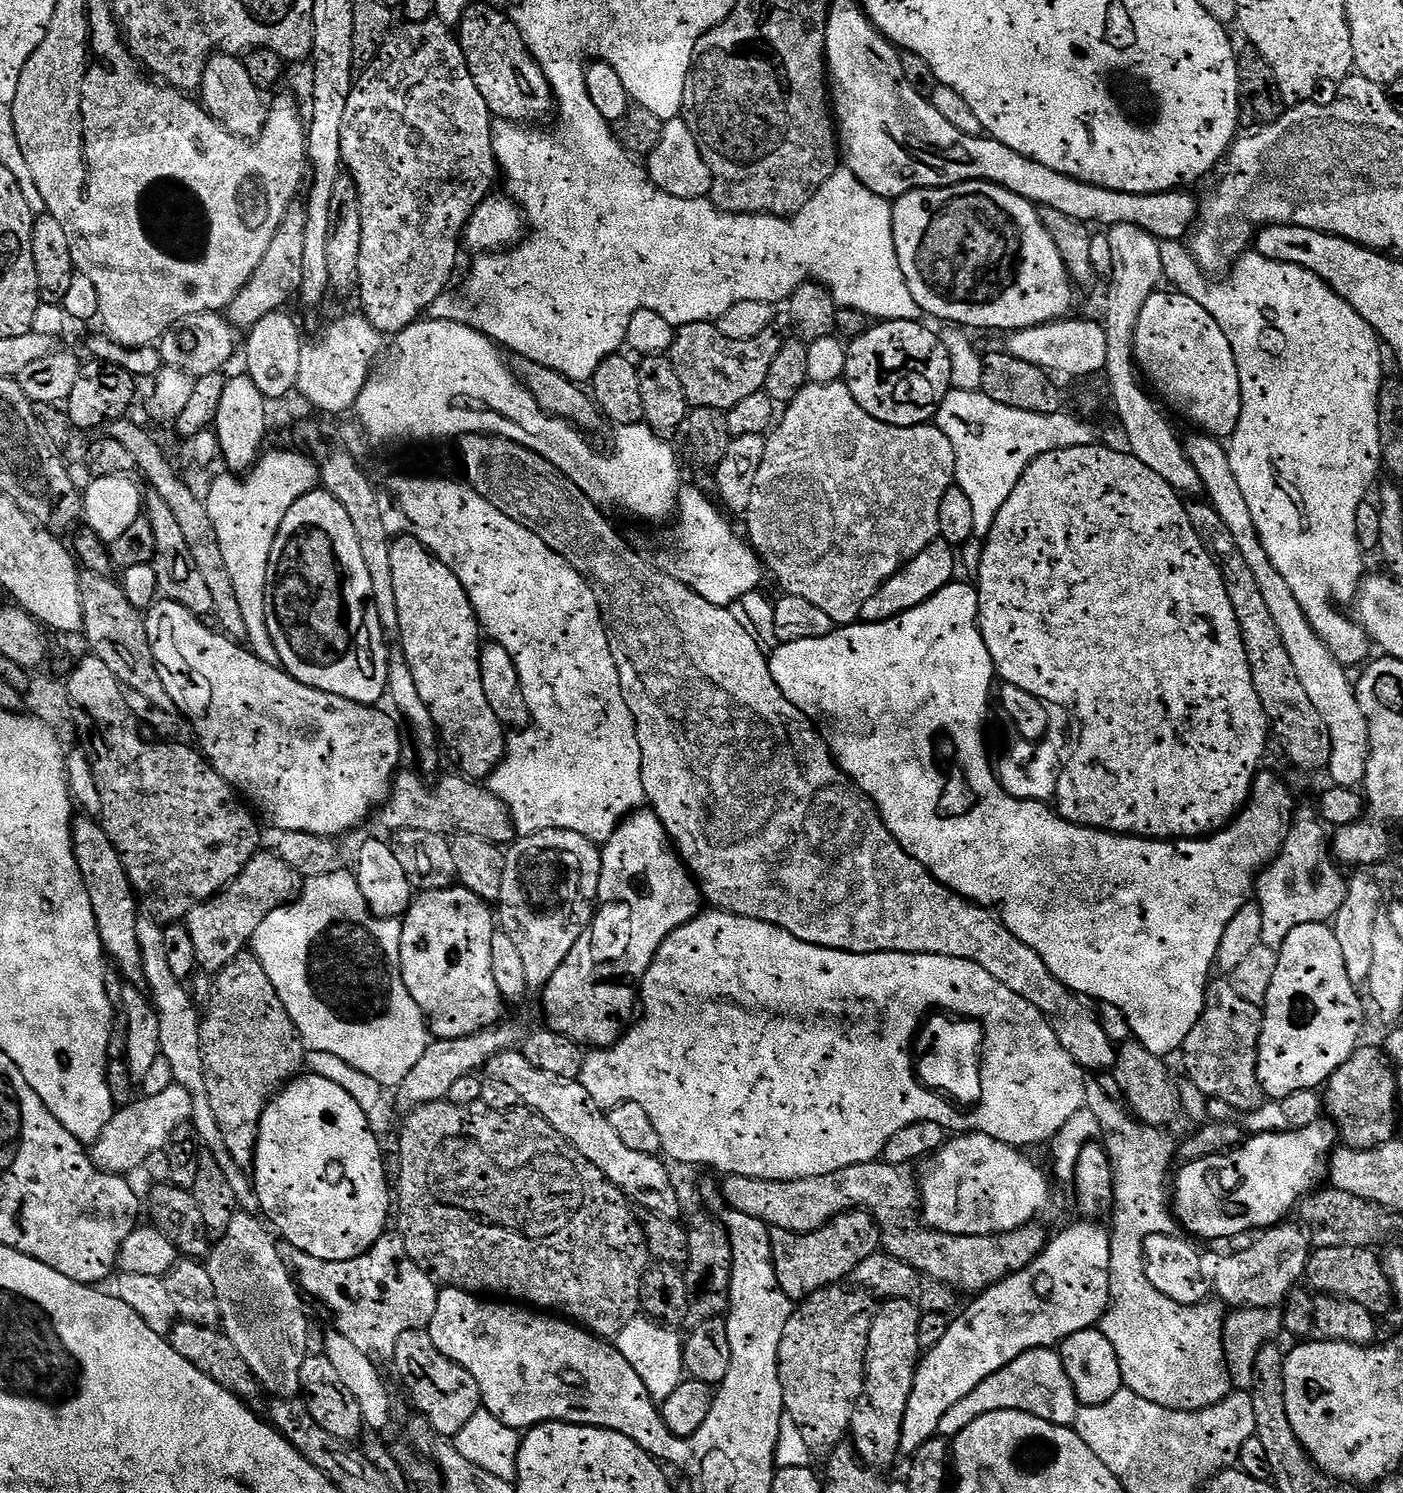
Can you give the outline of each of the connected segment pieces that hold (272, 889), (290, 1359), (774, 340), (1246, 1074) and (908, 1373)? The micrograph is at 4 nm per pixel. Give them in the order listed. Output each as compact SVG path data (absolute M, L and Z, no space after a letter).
M261 850L257 852L255 856L250 858L250 862L242 870L242 874L238 874L238 878L234 878L223 892L210 897L209 900L198 906L194 906L194 910L190 910L190 914L186 918L186 927L194 942L197 965L201 969L205 968L209 974L223 970L235 956L239 956L251 945L252 936L258 930L258 926L262 926L264 919L274 910L292 903L301 891L302 878L298 874L298 870L294 870L288 863L282 862L282 858L278 858L275 851Z
M237 1211L236 1216L230 1218L230 1226L226 1226L226 1234L219 1236L211 1245L206 1267L210 1279L214 1281L214 1291L218 1294L222 1330L230 1342L234 1342L238 1354L246 1358L246 1366L250 1366L256 1375L261 1389L278 1400L297 1399L301 1395L302 1362L310 1355L308 1316L304 1313L306 1300L288 1265L282 1262L277 1237L270 1231L269 1225L259 1215Z
M712 322L679 325L670 355L689 405L727 410L750 398L750 394L763 392L766 374L770 374L770 366L782 343L782 336L776 330L771 326L749 341L734 341L720 333Z
M1215 977L1209 981L1204 995L1203 1012L1186 1036L1186 1042L1180 1051L1184 1070L1189 1083L1193 1084L1207 1099L1226 1102L1229 1109L1247 1114L1260 1109L1266 1102L1264 1091L1257 1076L1257 1048L1260 1045L1263 1009L1234 993L1229 979Z
M884 1300L870 1326L870 1342L864 1359L864 1389L856 1403L850 1429L850 1443L869 1468L885 1470L901 1455L906 1402L910 1402L916 1367L922 1359L918 1346L921 1315L911 1300Z

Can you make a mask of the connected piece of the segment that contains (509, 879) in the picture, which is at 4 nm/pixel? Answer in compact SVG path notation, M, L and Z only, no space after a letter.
M551 828L550 830L535 832L529 836L520 836L507 849L504 858L504 873L502 874L502 894L498 901L498 907L500 907L500 912L498 908L498 924L502 931L510 934L519 956L522 957L522 966L526 966L526 982L529 989L544 989L550 982L550 978L554 978L554 970L558 970L558 966L562 966L562 962L566 962L566 954L570 954L570 950L574 950L574 942L578 942L578 938L582 938L582 934L588 930L588 925L592 922L594 909L598 904L596 895L598 894L598 882L600 881L600 853L601 849L582 834L562 830L561 828Z

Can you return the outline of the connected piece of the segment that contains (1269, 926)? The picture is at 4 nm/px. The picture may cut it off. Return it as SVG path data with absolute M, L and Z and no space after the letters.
M1315 811L1312 812L1295 813L1280 853L1265 864L1263 872L1256 877L1254 896L1262 910L1262 943L1267 948L1278 950L1282 942L1286 942L1294 926L1328 924L1346 900L1348 880L1346 876L1340 876L1339 867L1328 868L1324 876L1316 876L1316 871L1324 864L1324 859L1330 856L1330 836L1329 833L1328 836L1324 833L1325 825L1321 817Z

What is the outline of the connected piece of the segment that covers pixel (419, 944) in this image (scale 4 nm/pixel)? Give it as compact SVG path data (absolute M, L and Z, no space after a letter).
M453 886L451 888L443 888L442 890L434 890L433 892L420 892L413 899L411 908L402 918L402 942L400 943L400 965L402 966L402 978L406 982L406 990L410 990L410 998L414 998L414 1002L418 1002L418 1006L423 1010L428 1021L431 1035L437 1040L453 1040L454 1038L466 1038L473 1036L474 1033L482 1031L483 1028L491 1028L493 1024L501 1023L506 1007L506 1001L500 995L498 990L498 982L494 982L494 970L490 966L490 942L494 931L494 912L482 898L478 898L478 894L474 894L470 890L466 890L462 886Z

